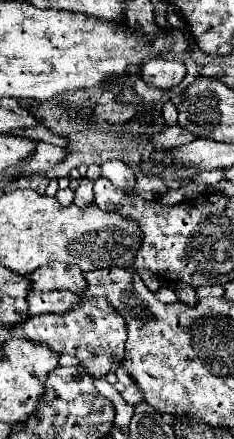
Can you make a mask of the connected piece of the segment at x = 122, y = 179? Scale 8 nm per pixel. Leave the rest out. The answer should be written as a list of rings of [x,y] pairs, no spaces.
[[[113,160],[113,162],[105,162],[105,164],[101,166],[101,170],[103,170],[103,176],[109,178],[117,188],[125,190],[127,194],[133,194],[131,188],[133,188],[133,184],[135,184],[135,176],[133,176],[133,172],[131,172],[129,166],[125,166],[123,162]]]

